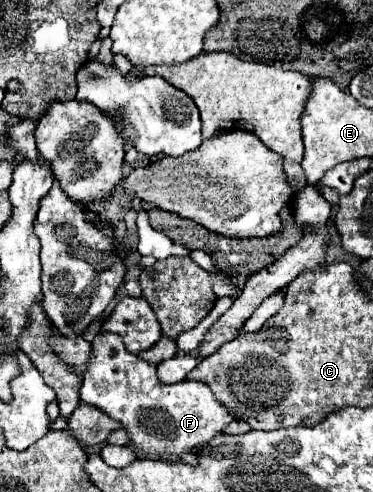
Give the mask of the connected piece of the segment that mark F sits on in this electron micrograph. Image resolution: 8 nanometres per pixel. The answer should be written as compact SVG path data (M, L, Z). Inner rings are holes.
M100 333L92 341L92 361L88 365L88 371L84 373L84 381L80 387L80 401L104 411L108 417L118 421L122 429L126 429L134 455L138 459L156 459L156 461L180 461L184 453L192 453L200 449L204 443L208 443L212 437L224 433L224 427L234 419L230 411L214 397L210 387L200 381L180 381L180 383L162 383L158 379L156 367L148 361L140 359L138 355L132 355L120 337L116 333Z

